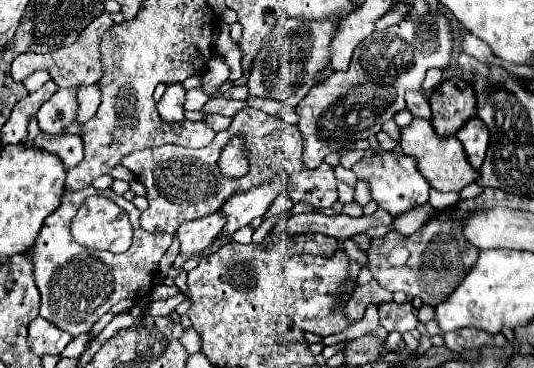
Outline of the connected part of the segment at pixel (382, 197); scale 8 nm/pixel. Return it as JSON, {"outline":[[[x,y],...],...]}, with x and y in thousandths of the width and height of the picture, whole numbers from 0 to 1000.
{"outline":[[[717,416],[713,427],[695,427],[687,438],[672,438],[661,454],[661,470],[669,476],[669,486],[687,486],[695,503],[695,530],[706,546],[706,557],[713,568],[721,568],[725,579],[732,579],[736,590],[770,573],[773,563],[796,557],[803,546],[803,492],[781,465],[777,432],[762,427],[758,416]]]}

